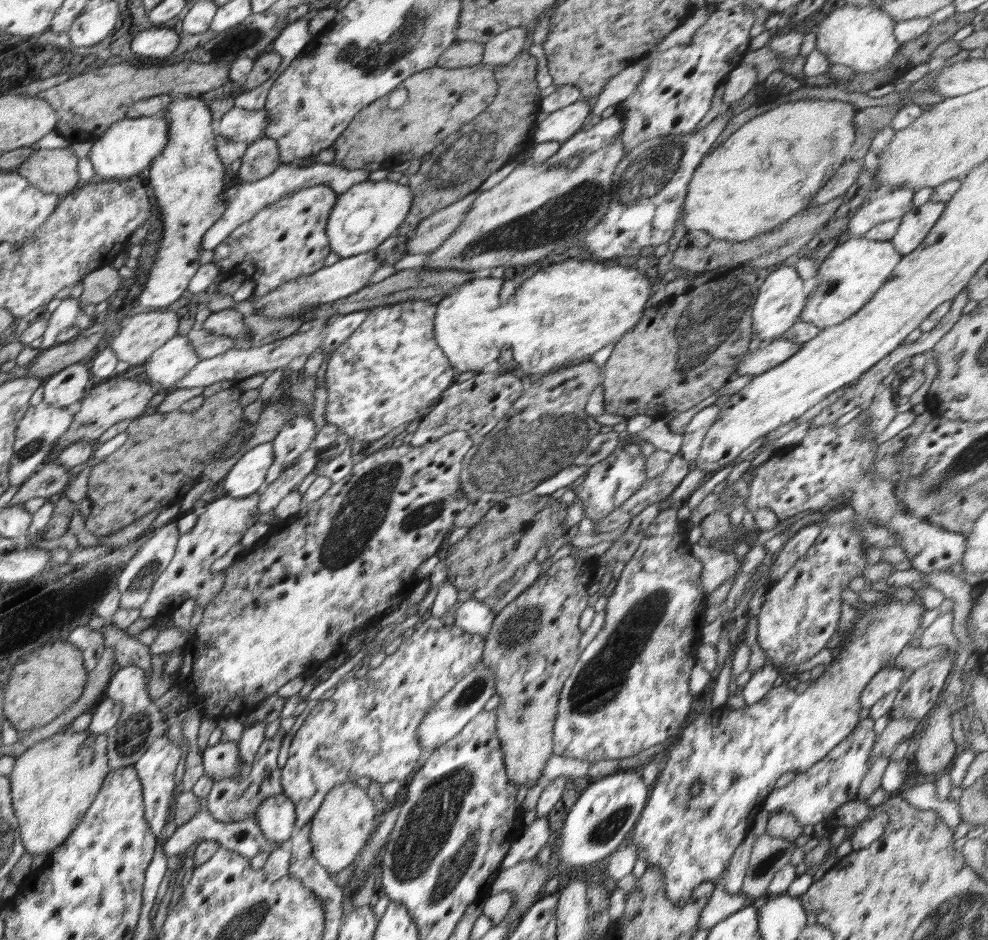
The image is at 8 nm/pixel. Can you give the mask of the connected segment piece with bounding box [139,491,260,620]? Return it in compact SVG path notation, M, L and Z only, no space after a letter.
M258 491L242 498L234 498L227 492L214 496L206 505L204 514L200 514L196 526L190 532L179 536L172 560L156 579L146 602L139 608L140 618L155 620L159 616L172 616L182 602L189 598L195 600L195 606L202 609L209 604L223 589L222 583L224 583L223 579L218 580L218 576L210 571L210 565L226 554L242 539L246 530L258 522L259 498Z

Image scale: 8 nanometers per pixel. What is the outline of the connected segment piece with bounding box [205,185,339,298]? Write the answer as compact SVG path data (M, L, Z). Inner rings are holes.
M325 185L289 193L288 196L261 208L248 222L234 230L214 251L211 264L218 268L216 280L207 287L206 294L212 295L222 281L240 273L254 276L262 272L262 282L258 282L255 298L268 294L269 290L286 282L310 276L324 267L324 260L331 252L326 225L329 212L336 204L339 193Z

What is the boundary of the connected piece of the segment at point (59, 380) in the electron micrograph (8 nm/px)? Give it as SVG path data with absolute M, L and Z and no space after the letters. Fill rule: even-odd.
M81 361L56 372L46 378L43 402L62 408L80 401L87 393L86 386L90 375L88 368Z

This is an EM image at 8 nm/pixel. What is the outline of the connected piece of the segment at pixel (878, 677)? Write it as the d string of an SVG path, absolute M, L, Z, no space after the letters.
M884 667L877 672L864 687L860 697L862 709L870 709L878 700L903 685L904 669L900 667Z

